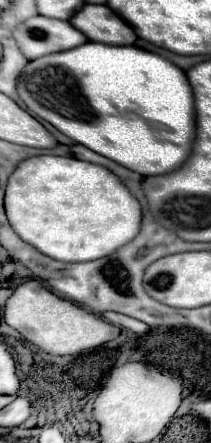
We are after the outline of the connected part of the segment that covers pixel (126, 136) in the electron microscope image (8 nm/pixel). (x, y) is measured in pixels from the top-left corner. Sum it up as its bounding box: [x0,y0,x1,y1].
[17,41,195,175]

